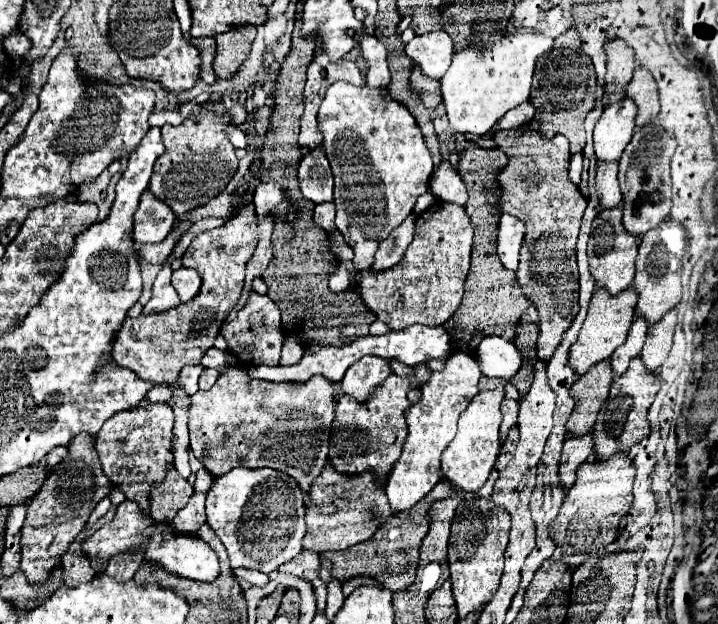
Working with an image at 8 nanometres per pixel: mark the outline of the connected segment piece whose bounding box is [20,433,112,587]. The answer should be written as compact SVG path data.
M80 433L68 445L68 457L64 457L46 477L40 491L30 499L26 509L26 521L22 527L22 565L30 585L42 585L50 579L52 571L60 567L62 557L84 529L94 507L112 491L110 479L100 467L100 459L94 447L94 437Z

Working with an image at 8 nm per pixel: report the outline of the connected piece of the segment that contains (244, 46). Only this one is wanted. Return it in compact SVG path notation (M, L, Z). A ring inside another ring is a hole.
M252 27L228 31L216 37L218 49L214 59L214 71L220 79L230 79L240 69L240 65L250 55L250 47L254 39L256 39L256 29Z

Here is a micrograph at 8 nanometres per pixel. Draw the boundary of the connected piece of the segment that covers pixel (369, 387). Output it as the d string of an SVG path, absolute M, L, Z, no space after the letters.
M364 357L354 363L342 381L342 391L354 397L358 403L368 401L376 387L384 383L384 379L392 375L390 363L380 357Z

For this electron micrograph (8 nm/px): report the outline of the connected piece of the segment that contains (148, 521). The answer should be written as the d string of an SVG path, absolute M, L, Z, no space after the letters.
M124 501L118 507L114 521L110 521L102 529L98 529L88 541L82 543L82 547L90 559L94 559L94 557L110 559L110 557L130 551L130 549L144 551L144 561L158 563L166 571L186 577L186 579L194 579L194 581L214 581L220 575L218 555L212 551L212 547L208 543L204 543L200 537L176 533L170 529L168 523L156 523L152 517L142 515L142 511L132 501Z

